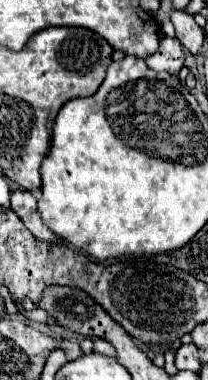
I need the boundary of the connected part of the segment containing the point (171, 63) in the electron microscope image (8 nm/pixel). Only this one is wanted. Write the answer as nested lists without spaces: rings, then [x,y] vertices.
[[[161,36],[159,50],[147,60],[147,64],[157,72],[165,70],[165,72],[171,72],[171,74],[179,74],[181,68],[185,66],[185,54],[183,54],[179,40]]]

